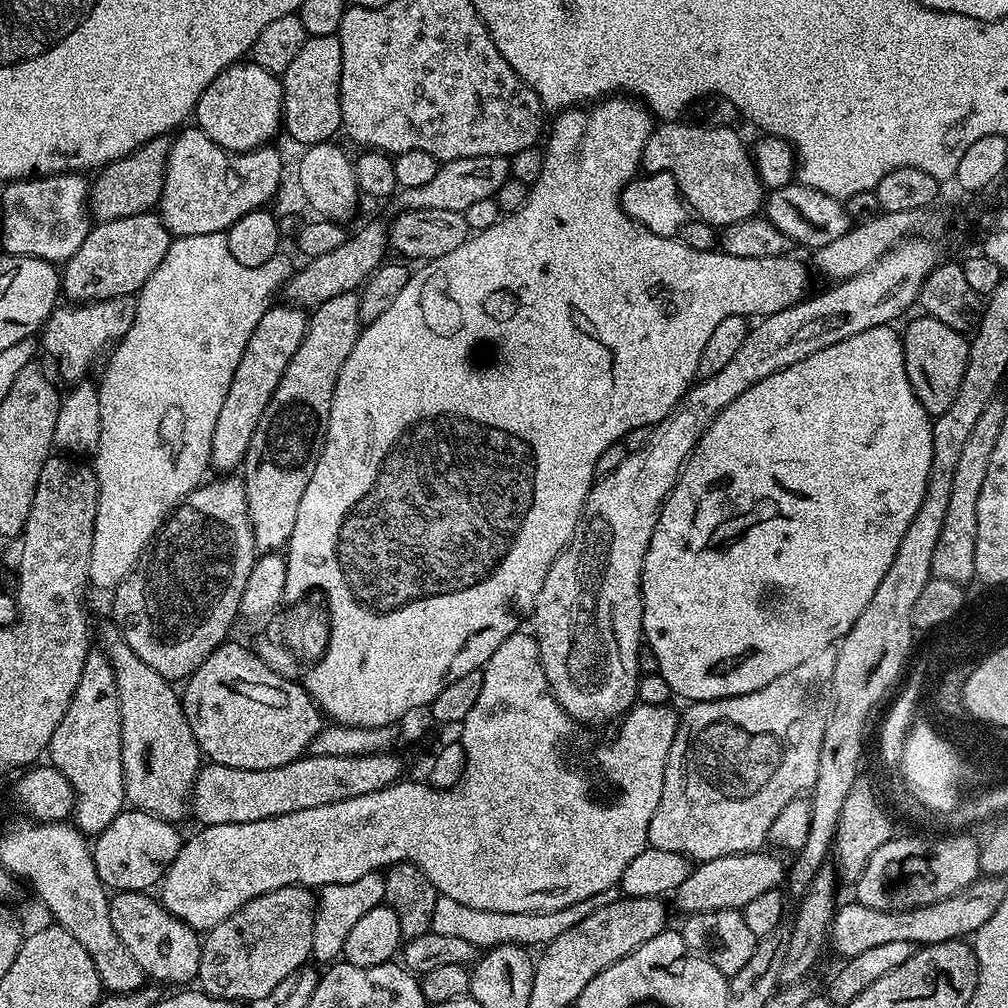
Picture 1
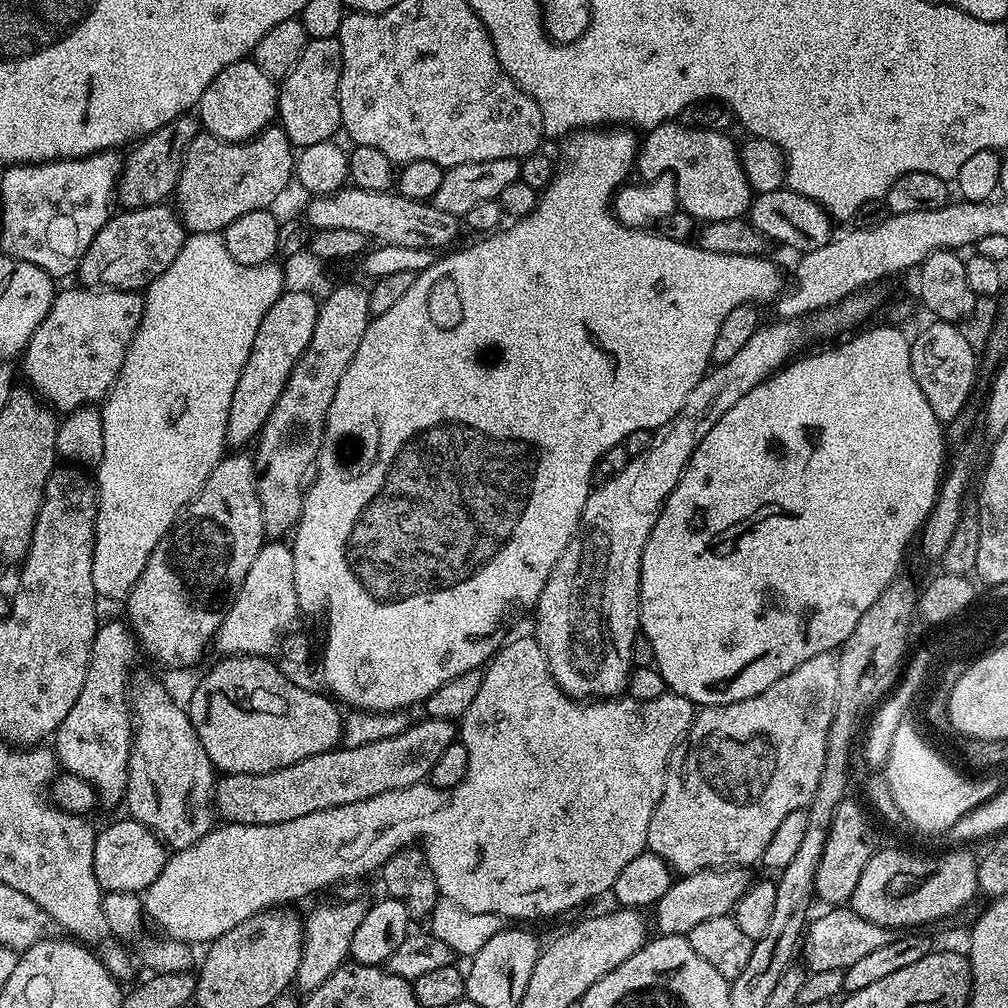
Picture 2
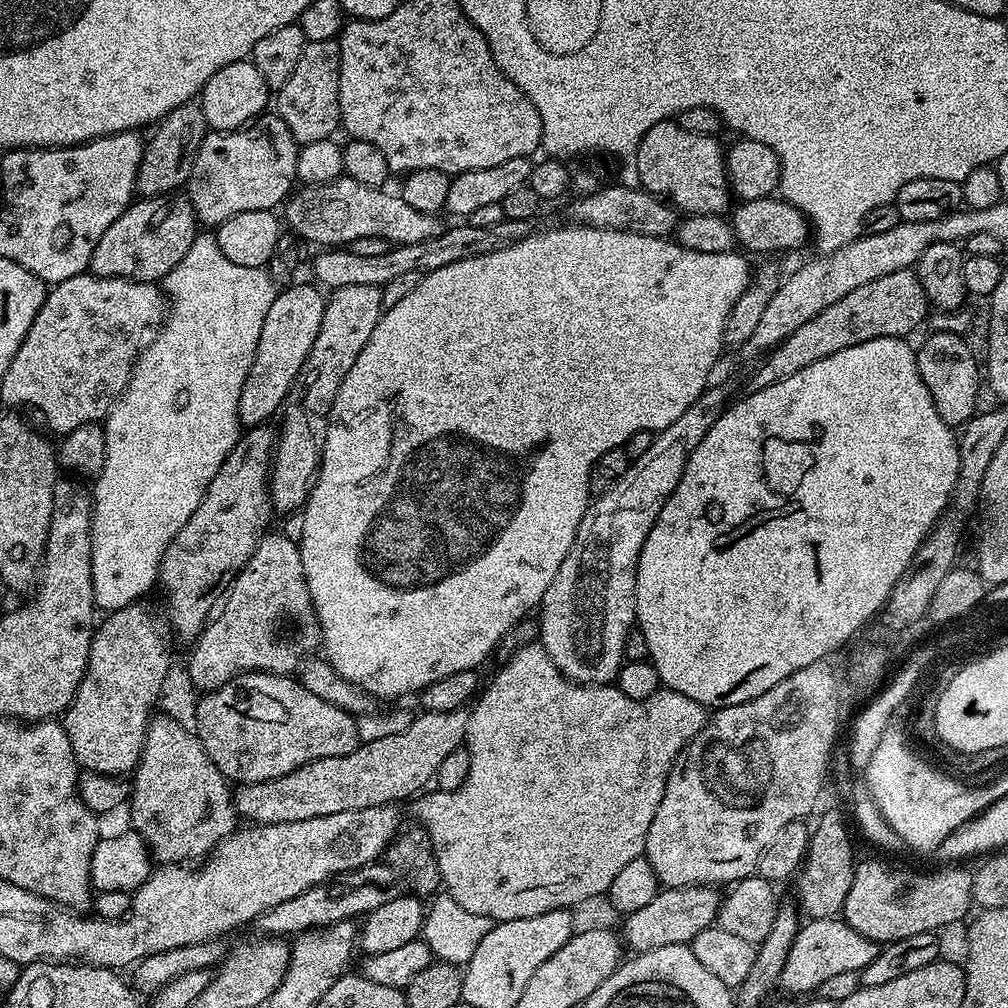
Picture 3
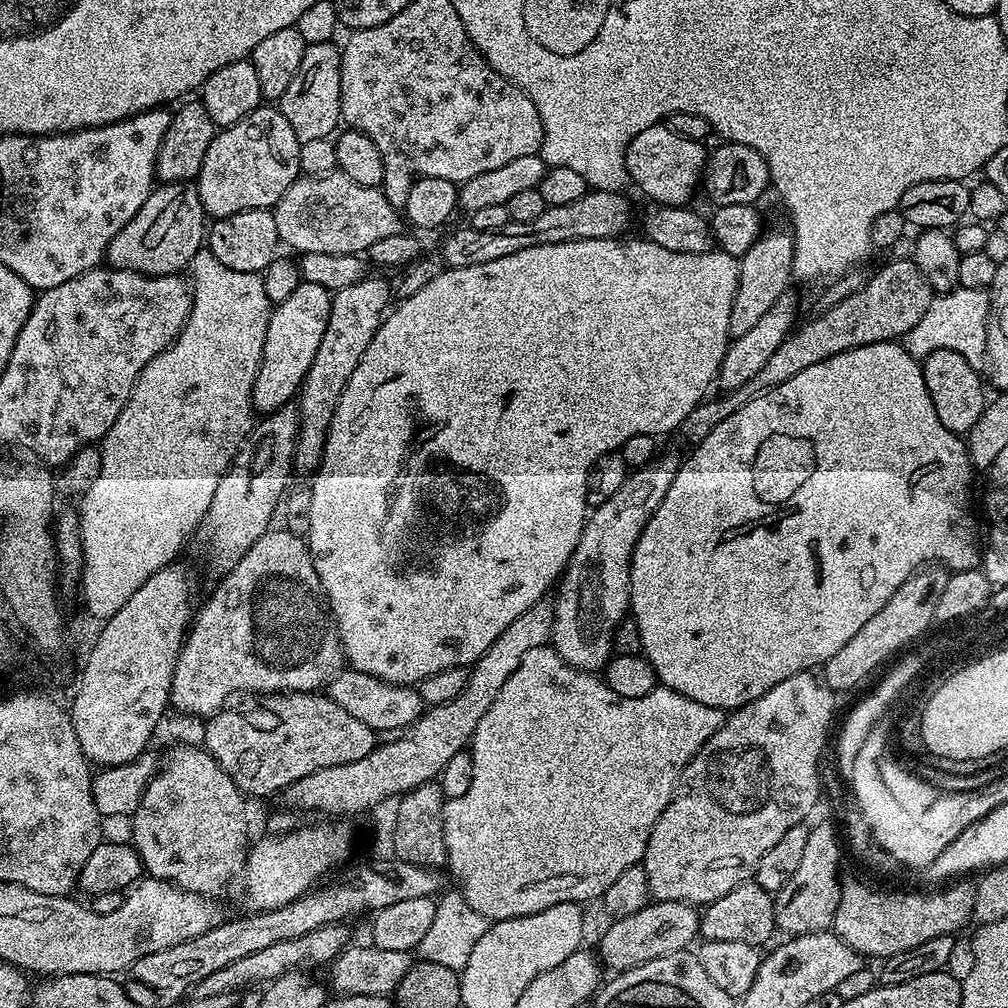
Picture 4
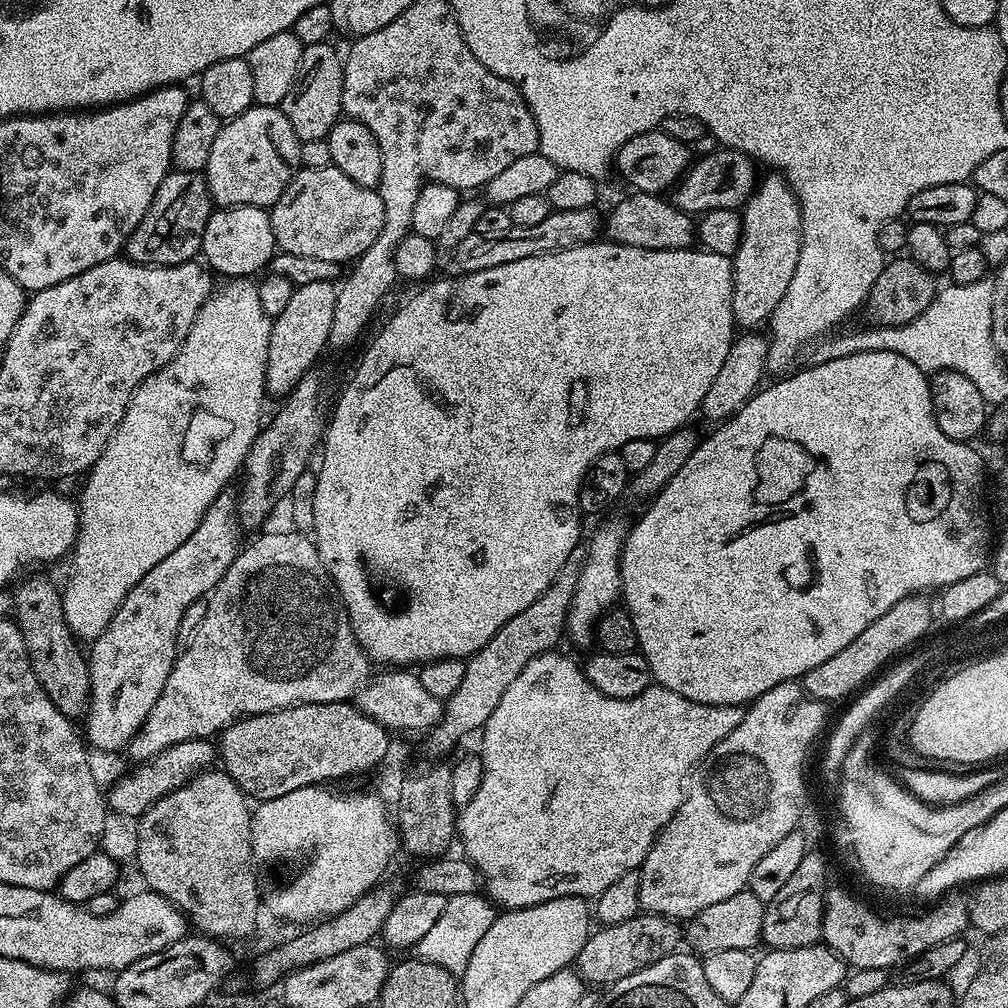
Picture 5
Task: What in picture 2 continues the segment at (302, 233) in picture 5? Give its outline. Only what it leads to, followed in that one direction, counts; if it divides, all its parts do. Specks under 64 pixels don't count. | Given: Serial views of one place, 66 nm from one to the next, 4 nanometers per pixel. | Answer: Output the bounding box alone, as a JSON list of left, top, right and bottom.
[306,186,462,250]

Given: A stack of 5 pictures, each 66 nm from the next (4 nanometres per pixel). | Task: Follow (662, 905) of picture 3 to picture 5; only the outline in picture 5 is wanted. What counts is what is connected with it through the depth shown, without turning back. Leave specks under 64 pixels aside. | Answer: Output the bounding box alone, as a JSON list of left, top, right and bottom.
[574,914,682,986]

